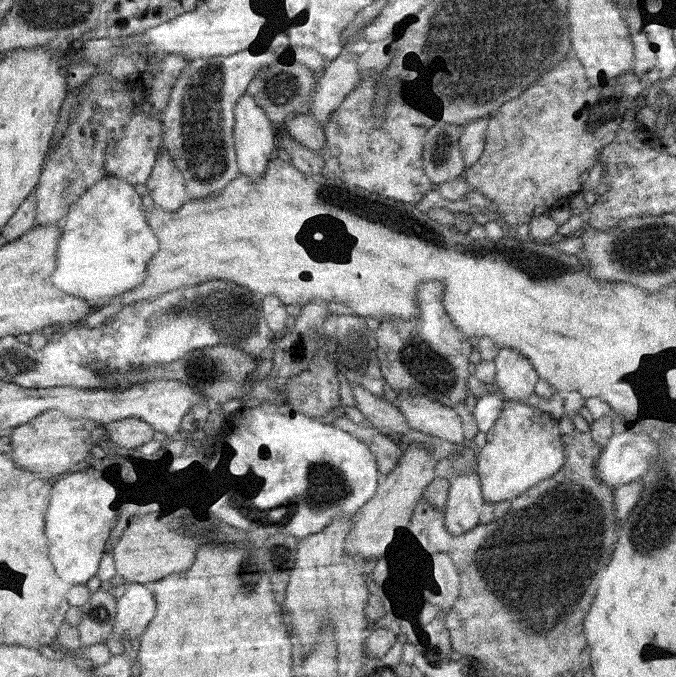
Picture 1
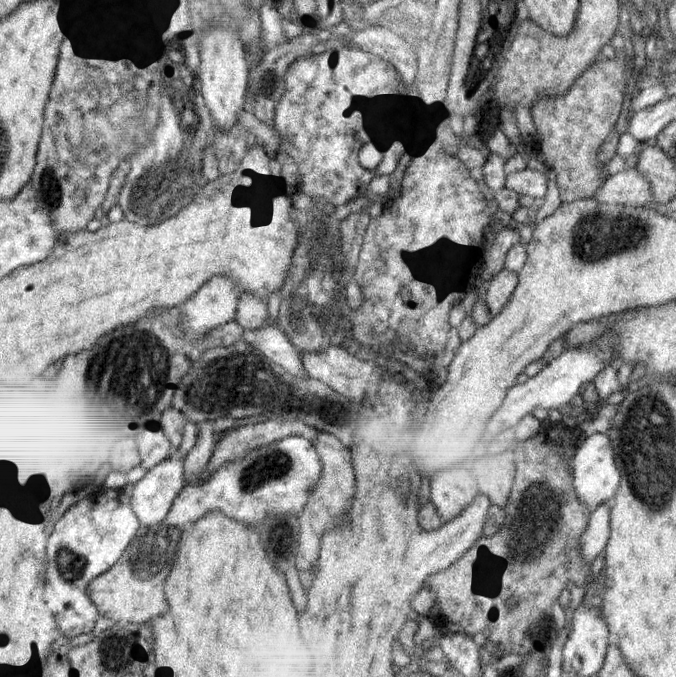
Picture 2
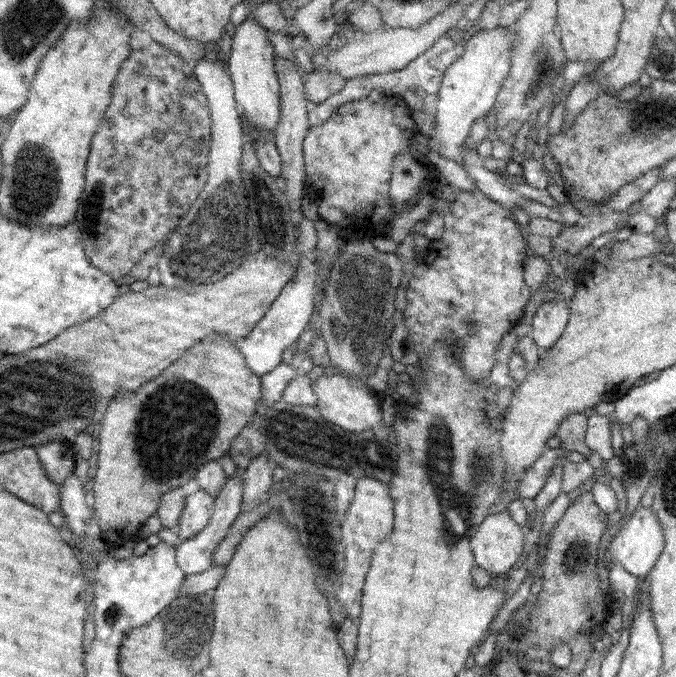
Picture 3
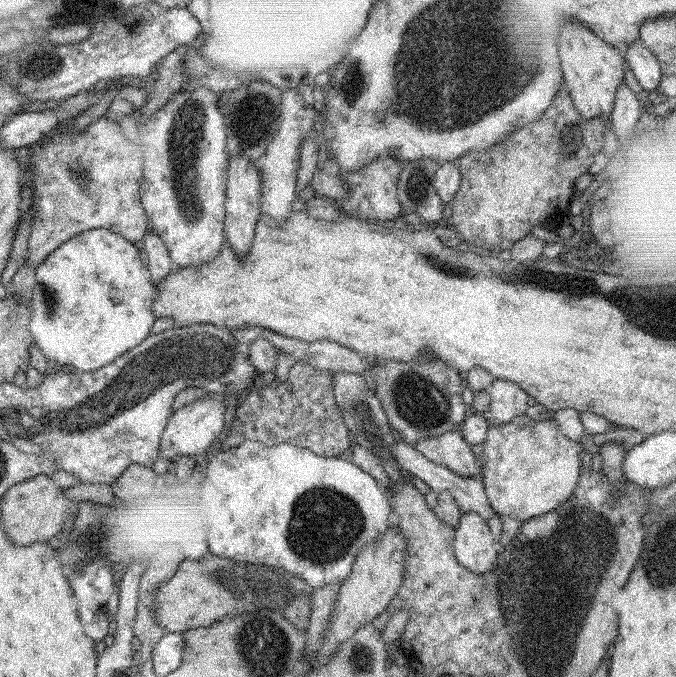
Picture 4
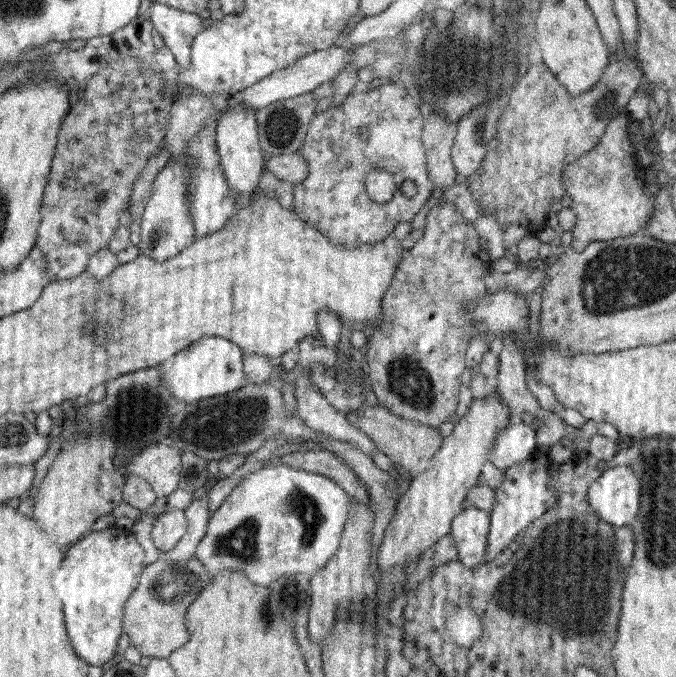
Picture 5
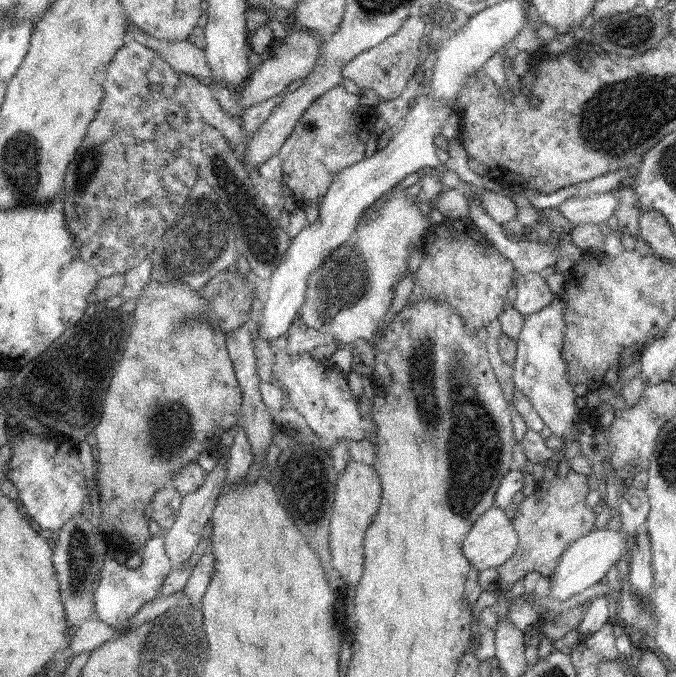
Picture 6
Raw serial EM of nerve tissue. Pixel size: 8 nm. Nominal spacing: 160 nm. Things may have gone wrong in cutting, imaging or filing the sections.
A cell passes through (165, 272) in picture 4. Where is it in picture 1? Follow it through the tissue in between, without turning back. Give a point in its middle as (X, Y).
(167, 188)

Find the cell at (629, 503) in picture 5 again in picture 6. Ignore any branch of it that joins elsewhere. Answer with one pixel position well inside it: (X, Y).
(586, 561)

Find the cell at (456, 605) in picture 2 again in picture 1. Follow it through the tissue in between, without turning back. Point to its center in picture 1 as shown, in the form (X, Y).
(528, 581)

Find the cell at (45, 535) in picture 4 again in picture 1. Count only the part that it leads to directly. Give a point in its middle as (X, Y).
(48, 445)

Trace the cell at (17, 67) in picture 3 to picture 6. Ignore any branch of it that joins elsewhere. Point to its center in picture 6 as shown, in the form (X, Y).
(8, 51)

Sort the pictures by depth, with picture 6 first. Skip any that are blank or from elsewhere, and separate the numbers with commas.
6, 3, 2, 5, 1, 4

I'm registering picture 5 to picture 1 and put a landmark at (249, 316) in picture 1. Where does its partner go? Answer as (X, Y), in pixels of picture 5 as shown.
(236, 372)

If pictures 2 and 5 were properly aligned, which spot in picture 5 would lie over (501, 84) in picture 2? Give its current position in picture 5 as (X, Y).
(521, 123)

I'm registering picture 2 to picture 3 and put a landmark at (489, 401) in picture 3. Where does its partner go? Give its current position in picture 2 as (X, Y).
(449, 348)

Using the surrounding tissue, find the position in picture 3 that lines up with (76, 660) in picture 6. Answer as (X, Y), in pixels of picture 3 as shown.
(80, 649)

